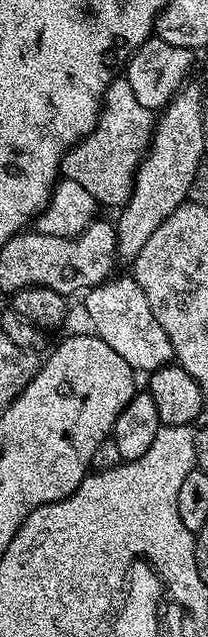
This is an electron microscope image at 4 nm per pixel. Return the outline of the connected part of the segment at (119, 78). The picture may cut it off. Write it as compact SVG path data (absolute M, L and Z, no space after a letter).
M118 74L109 81L105 98L101 102L101 113L97 124L78 144L73 145L61 160L60 175L71 182L79 182L91 198L97 200L98 205L105 204L112 210L120 209L131 198L133 193L133 179L137 168L141 165L141 157L148 152L150 144L153 143L153 126L155 123L154 109L147 106L139 106L135 102L135 94L131 94L131 86L125 81L124 75Z

